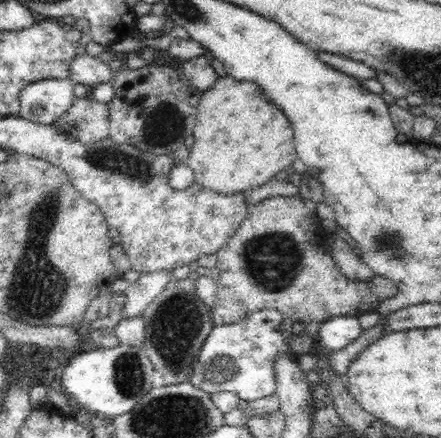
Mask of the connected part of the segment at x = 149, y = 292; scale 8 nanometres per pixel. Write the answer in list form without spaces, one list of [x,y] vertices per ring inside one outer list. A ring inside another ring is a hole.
[[[154,271],[154,273],[141,274],[141,277],[130,284],[125,294],[125,303],[120,311],[122,319],[132,319],[140,316],[144,309],[154,301],[155,297],[164,287],[174,281],[169,271]]]

